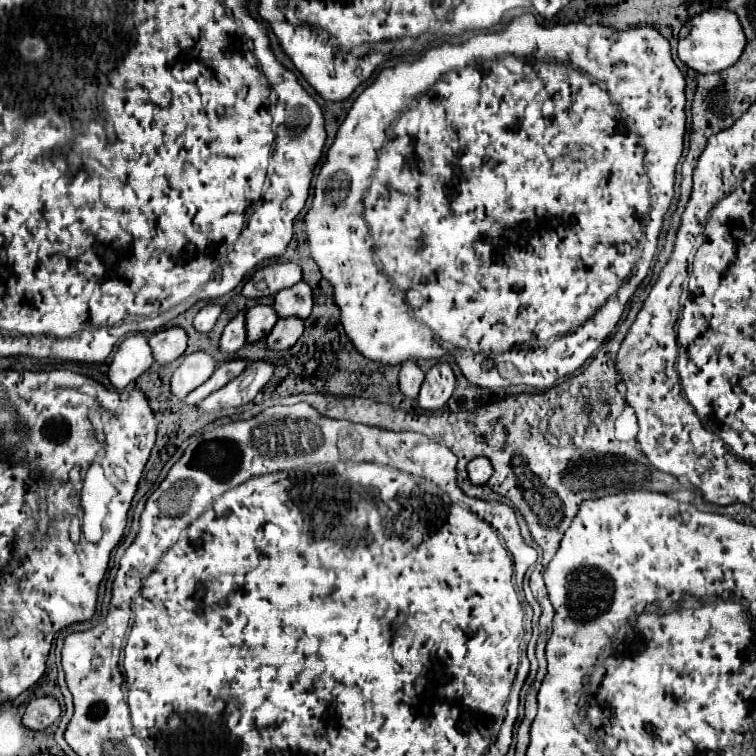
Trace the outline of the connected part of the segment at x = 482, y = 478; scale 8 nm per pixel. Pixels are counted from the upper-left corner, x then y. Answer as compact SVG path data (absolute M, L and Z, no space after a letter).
M476 457L468 463L468 477L474 485L480 485L480 487L486 485L488 479L492 477L492 473L494 473L494 469L486 457Z

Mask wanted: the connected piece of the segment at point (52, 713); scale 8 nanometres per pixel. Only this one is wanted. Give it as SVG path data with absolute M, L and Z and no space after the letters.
M40 697L28 703L26 713L22 717L22 723L28 729L42 731L50 727L60 717L60 703L54 697Z

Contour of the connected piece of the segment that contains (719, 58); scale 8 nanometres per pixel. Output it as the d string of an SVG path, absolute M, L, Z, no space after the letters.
M710 9L696 15L682 27L678 39L678 57L682 63L686 63L698 73L720 73L740 59L744 47L746 37L740 27L740 21L736 19L736 13L726 9Z

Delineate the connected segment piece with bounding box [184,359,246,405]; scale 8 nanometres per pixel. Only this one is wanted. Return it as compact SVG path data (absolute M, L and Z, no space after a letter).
M230 361L230 363L222 363L218 365L218 369L214 371L214 375L208 379L208 383L200 385L196 391L188 393L188 397L184 399L186 405L198 405L202 399L206 399L210 393L218 391L220 387L224 387L226 383L230 383L232 379L236 379L242 371L244 371L244 361Z

